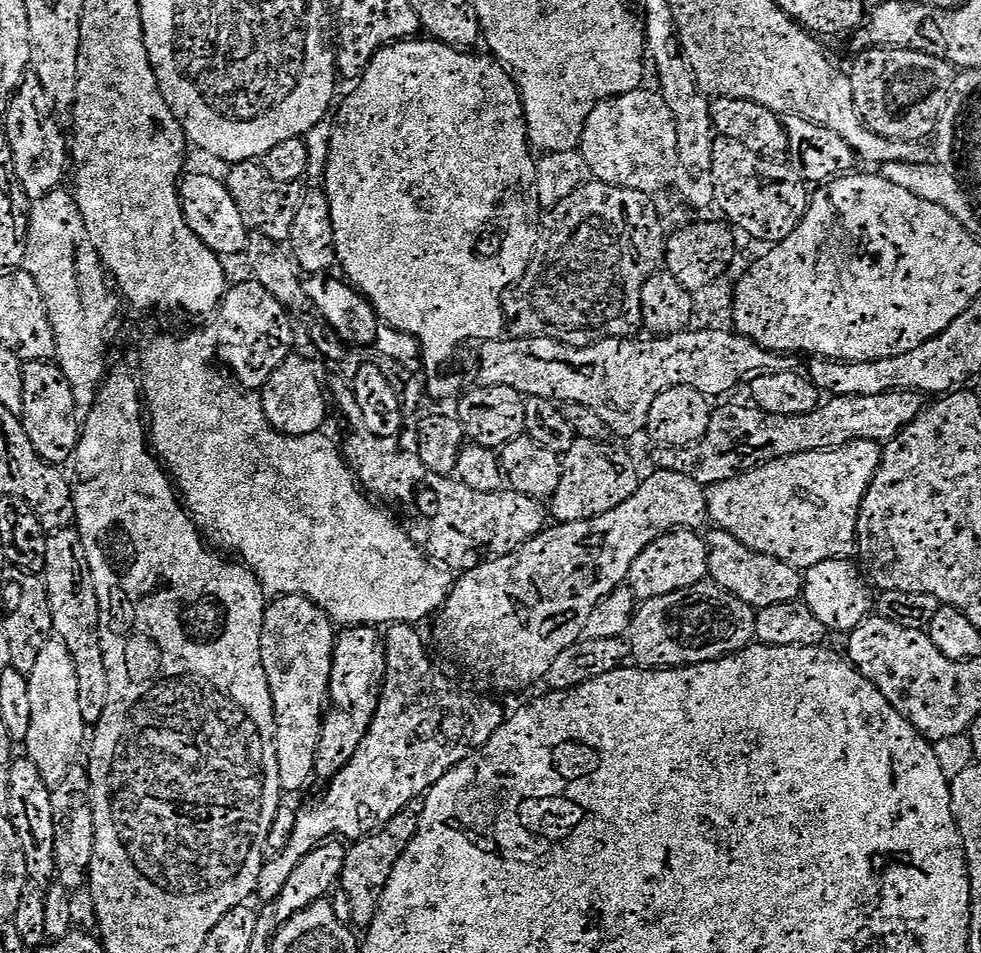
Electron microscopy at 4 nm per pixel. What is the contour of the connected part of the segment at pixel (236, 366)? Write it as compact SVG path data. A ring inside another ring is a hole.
M251 278L229 287L220 302L219 316L220 333L216 340L224 344L220 348L220 360L229 368L231 379L245 390L263 389L264 383L286 362L286 358L293 355L292 343L296 340L292 333L293 317L266 286Z

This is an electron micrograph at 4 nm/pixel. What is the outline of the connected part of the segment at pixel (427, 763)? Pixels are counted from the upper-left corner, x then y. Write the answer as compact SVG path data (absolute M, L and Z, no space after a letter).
M394 624L387 629L386 635L384 636L384 653L386 654L388 673L384 675L384 692L380 695L380 705L376 711L374 722L370 726L370 730L366 734L362 746L358 746L358 750L348 759L347 766L343 768L338 775L331 777L329 784L332 785L325 790L324 797L322 797L313 808L306 809L304 813L301 811L299 815L297 815L296 828L292 831L291 838L288 839L287 848L273 859L276 860L273 864L272 861L265 863L264 872L260 875L260 887L258 889L259 899L274 900L274 902L279 901L284 893L284 887L287 886L288 879L296 875L298 869L303 865L304 860L315 852L317 848L321 847L325 842L331 841L328 840L331 836L345 836L348 842L357 842L367 836L375 836L376 833L385 831L385 829L391 825L388 823L390 823L407 804L414 803L416 799L419 801L438 781L458 767L463 760L467 760L469 756L481 751L484 745L488 744L490 740L494 738L496 732L503 727L506 721L506 712L503 712L494 701L487 700L484 696L471 696L468 692L459 692L459 690L436 669L435 662L428 657L428 648L424 645L423 638L420 637L416 631L417 629L411 624Z

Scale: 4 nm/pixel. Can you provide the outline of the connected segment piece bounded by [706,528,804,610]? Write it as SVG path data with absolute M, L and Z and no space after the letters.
M714 528L711 531L706 536L709 549L708 571L711 581L717 587L741 598L757 610L772 605L793 603L800 598L804 580L799 569L780 559L753 551L724 529Z

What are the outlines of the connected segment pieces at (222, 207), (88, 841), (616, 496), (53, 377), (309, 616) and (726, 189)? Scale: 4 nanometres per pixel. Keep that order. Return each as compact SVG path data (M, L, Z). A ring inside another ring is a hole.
M185 175L180 181L180 205L190 230L194 230L194 234L198 234L198 238L202 238L206 247L214 250L217 256L221 258L229 258L228 256L243 257L247 253L250 229L247 222L244 221L242 210L238 210L238 202L234 202L228 185L223 179L215 180L212 176Z
M73 766L62 778L60 784L51 789L54 818L54 854L56 855L56 877L59 887L64 890L84 888L88 883L88 871L92 868L92 855L96 831L92 809L92 783L88 769Z
M577 439L563 457L564 477L558 490L550 498L550 512L561 524L573 524L606 514L630 499L640 488L642 472L620 448L611 443Z
M40 366L37 372L29 371L25 375L24 412L22 419L24 429L34 442L34 450L48 464L64 466L76 455L76 447L80 445L81 425L76 424L78 409L74 402L73 391L70 390L70 382L66 382L66 374L59 366Z
M277 596L264 609L264 634L260 645L276 711L278 768L280 786L285 793L300 792L314 780L320 728L324 725L324 713L330 703L328 687L332 681L332 655L336 649L337 635L337 625L313 600L305 596Z
M717 135L714 142L714 182L718 208L739 231L765 240L765 245L781 244L808 213L810 188L795 167L787 168L779 159L761 156L735 138Z

